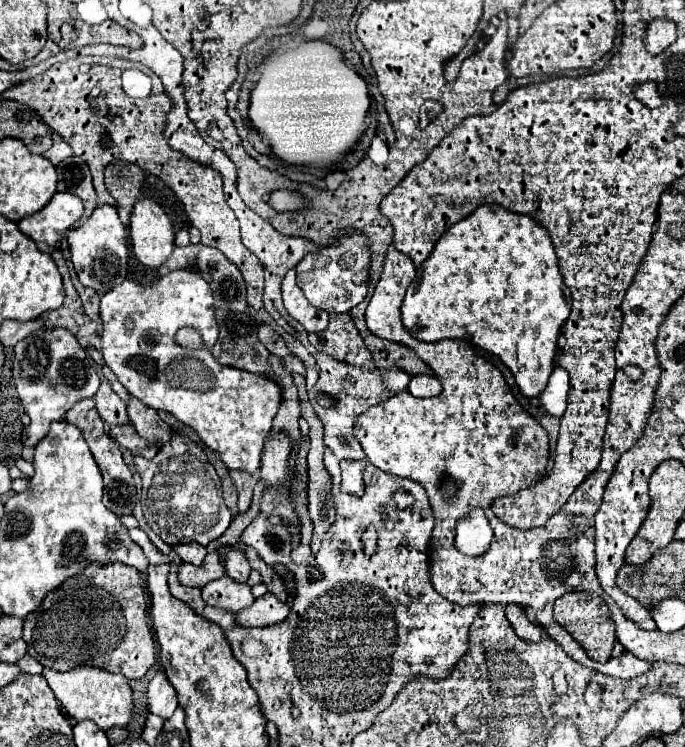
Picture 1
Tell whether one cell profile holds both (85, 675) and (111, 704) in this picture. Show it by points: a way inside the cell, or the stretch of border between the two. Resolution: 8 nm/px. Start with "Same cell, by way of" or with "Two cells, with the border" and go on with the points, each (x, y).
Same cell, by way of (98, 689)

